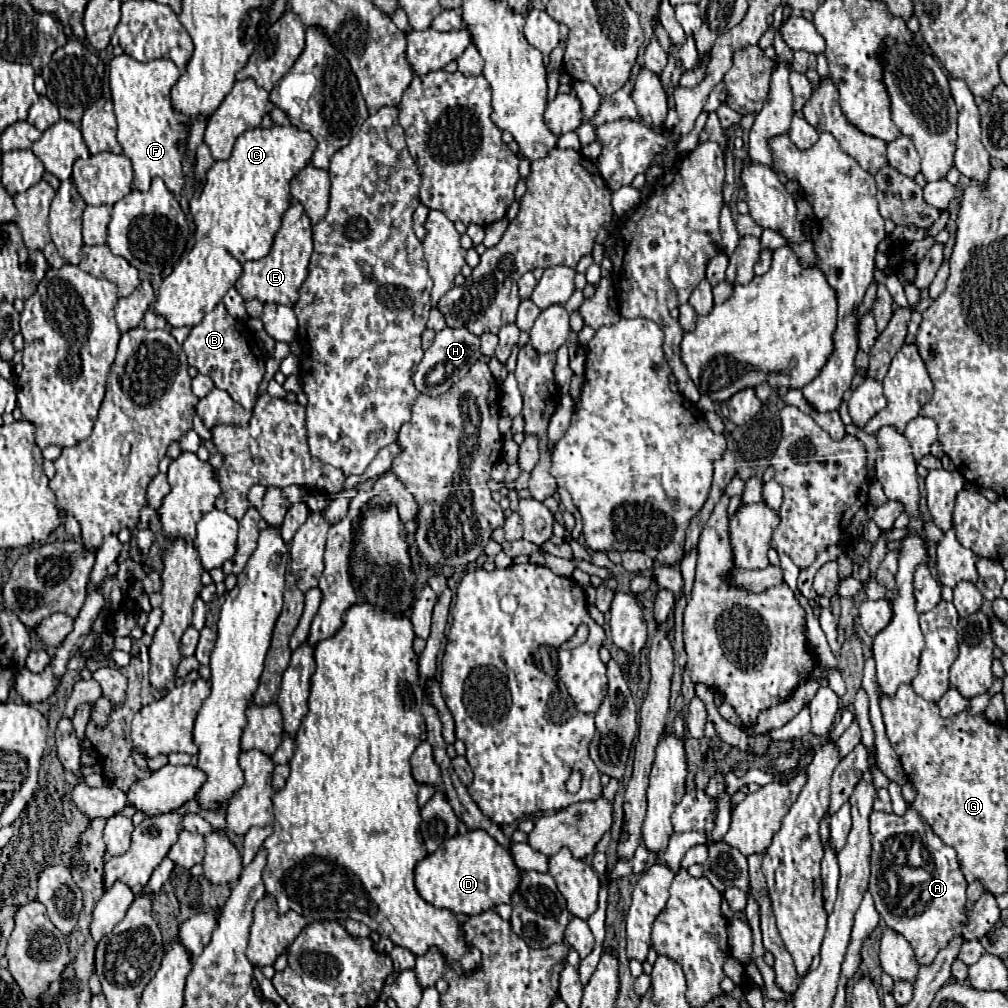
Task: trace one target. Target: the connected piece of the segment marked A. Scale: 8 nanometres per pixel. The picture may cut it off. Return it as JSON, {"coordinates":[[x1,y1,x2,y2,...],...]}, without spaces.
{"coordinates":[[912,805,904,815,872,811,870,833,870,893,874,897,876,911,890,929,908,939,920,965,932,963,938,951,948,947,948,939,952,939,952,935,964,935,964,941,978,941,1000,921,1000,909,992,893,984,893,972,909,966,907,968,883,960,871,954,847,942,843]]}

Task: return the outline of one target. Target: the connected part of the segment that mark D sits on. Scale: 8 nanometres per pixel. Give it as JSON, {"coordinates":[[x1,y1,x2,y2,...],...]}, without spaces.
{"coordinates":[[476,829,446,839,432,855,426,855,416,865,414,883,420,897,434,907,478,915,500,903,510,903,510,895,520,883,520,871,508,849,498,845,486,831]]}

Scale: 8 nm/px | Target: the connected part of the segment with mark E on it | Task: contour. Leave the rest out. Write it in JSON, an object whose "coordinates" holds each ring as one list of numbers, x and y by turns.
{"coordinates":[[292,203,282,217,282,225,274,237,274,245,264,259,250,261,242,265,242,275,236,281,236,291,244,299,260,299,262,303,282,303,294,305,298,301,298,289,308,275,308,259,312,255,312,225,304,207]]}

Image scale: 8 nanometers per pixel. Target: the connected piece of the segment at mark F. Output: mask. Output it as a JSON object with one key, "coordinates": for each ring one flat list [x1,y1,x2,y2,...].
{"coordinates":[[130,55,110,61,110,91,118,121,118,141,134,167,134,187,148,191,152,177,160,177,166,187,178,195,186,185,182,161,190,137,190,117,172,107,170,91,180,79,180,69,170,59,140,63]]}

